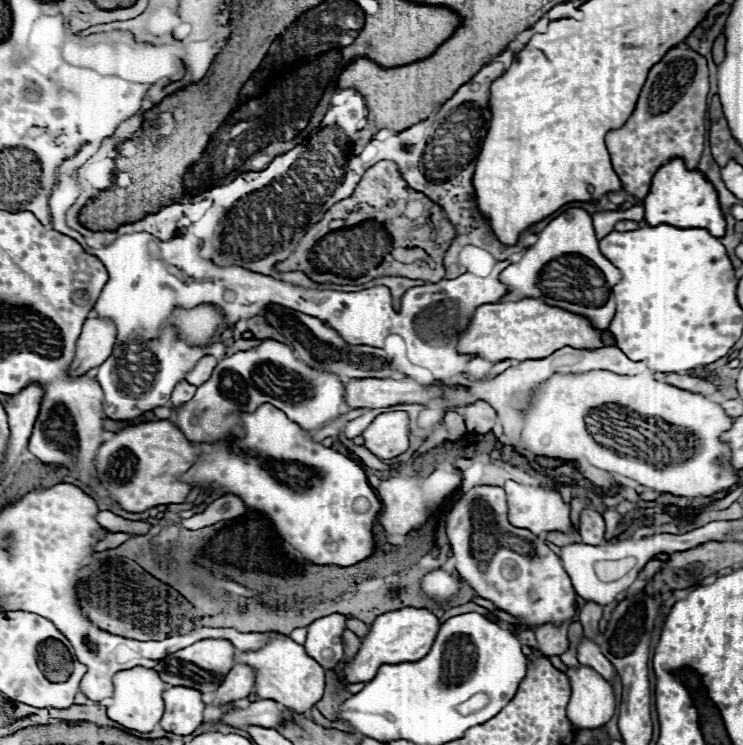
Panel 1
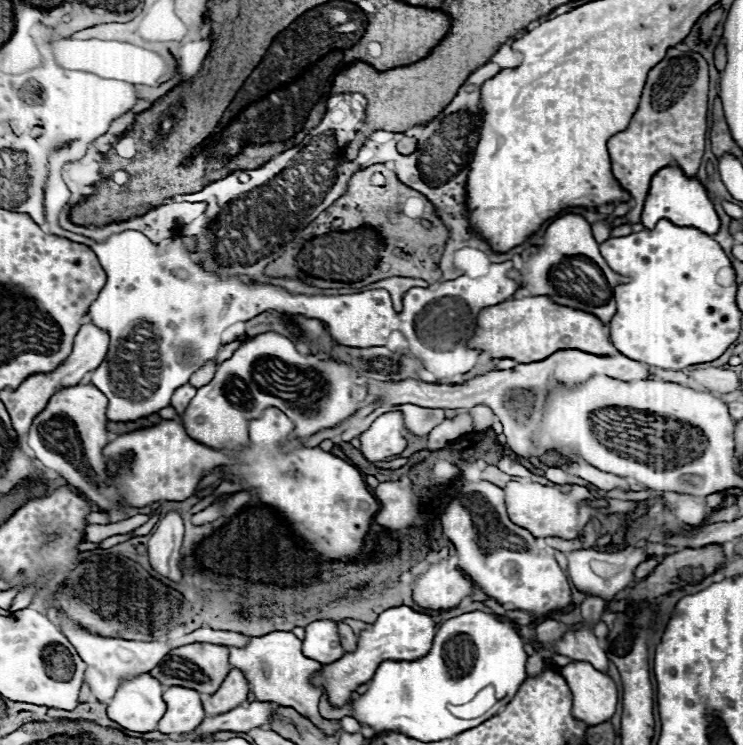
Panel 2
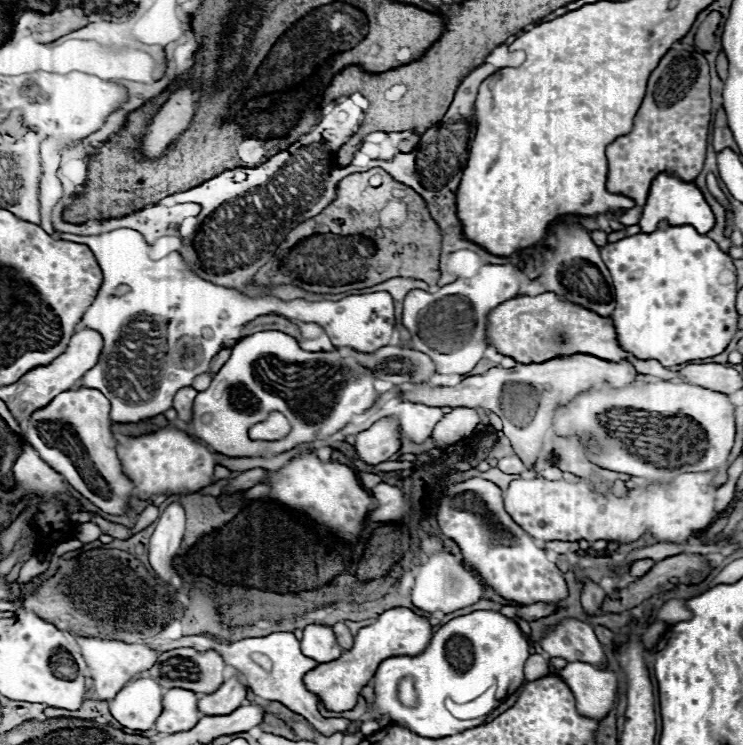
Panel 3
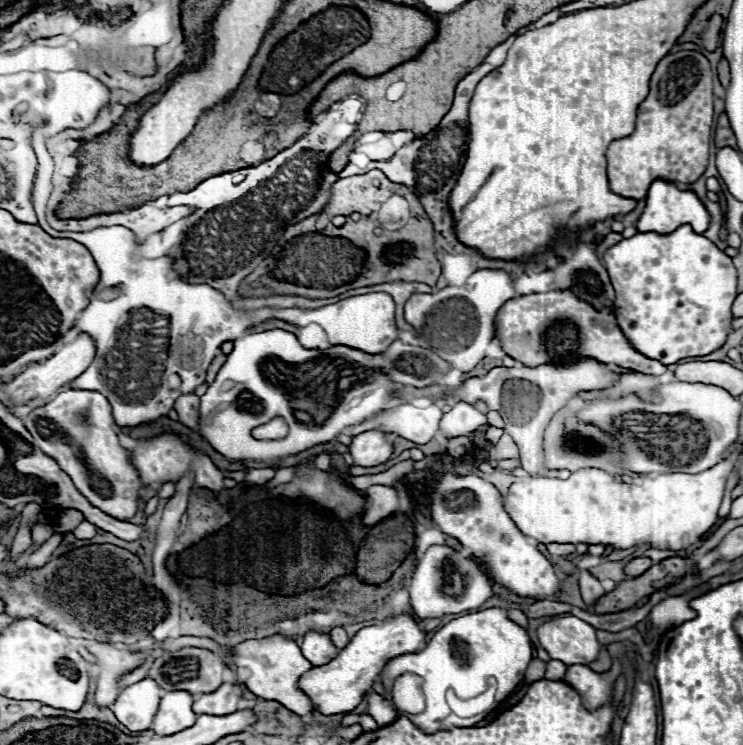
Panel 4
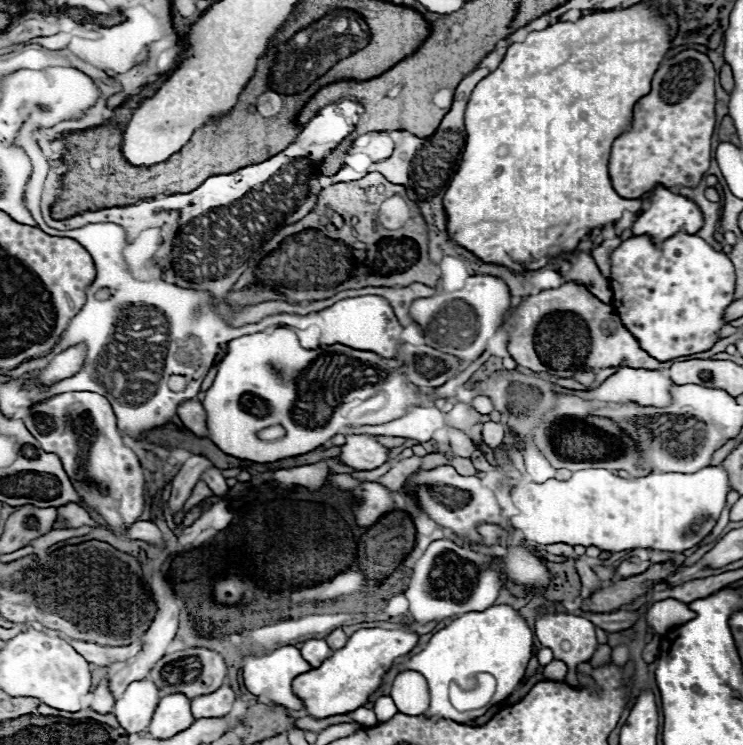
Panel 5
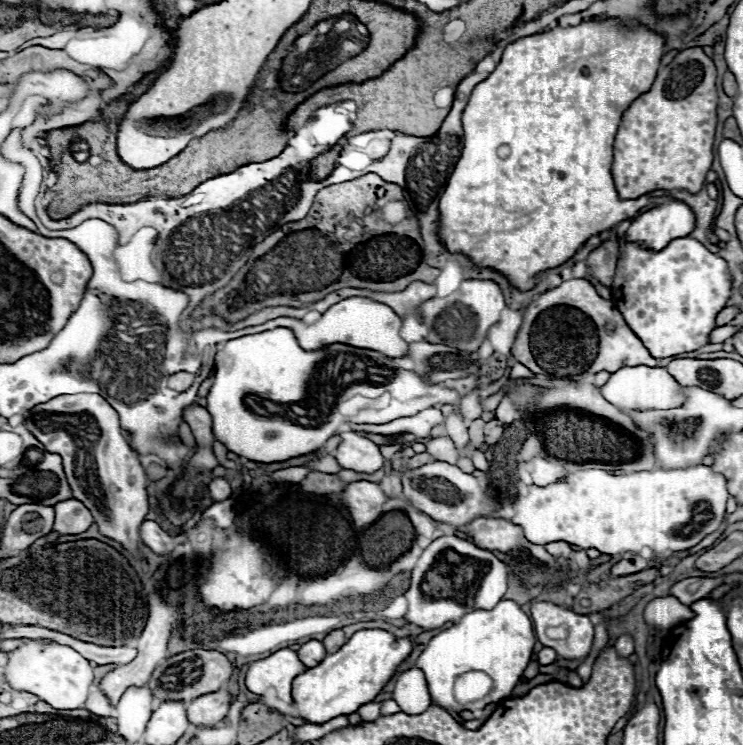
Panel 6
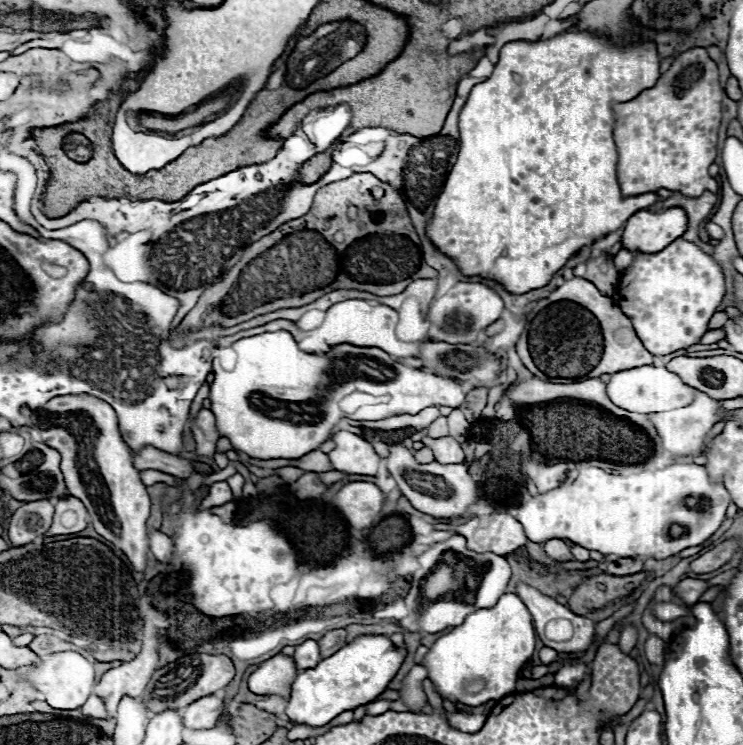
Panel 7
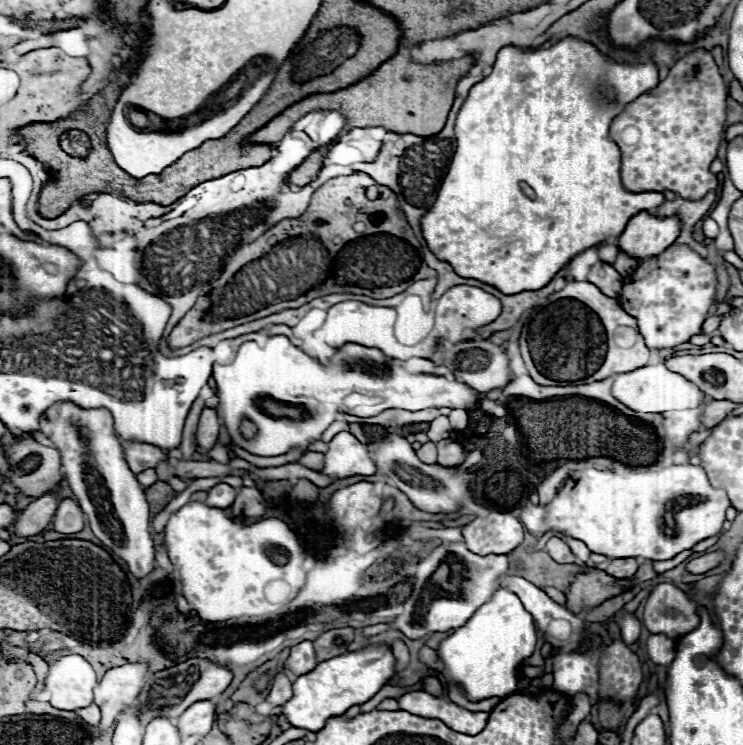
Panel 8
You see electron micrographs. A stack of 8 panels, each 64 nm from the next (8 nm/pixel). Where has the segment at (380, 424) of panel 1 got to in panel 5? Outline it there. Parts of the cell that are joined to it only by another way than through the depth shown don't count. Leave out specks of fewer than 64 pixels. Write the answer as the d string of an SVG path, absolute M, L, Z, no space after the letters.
M348 434L346 444L340 448L338 460L354 470L374 470L382 466L388 456L386 448L368 434Z

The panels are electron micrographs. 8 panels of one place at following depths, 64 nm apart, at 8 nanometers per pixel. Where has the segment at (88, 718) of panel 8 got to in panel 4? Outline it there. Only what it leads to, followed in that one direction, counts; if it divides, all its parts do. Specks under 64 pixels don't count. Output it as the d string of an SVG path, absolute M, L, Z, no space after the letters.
M88 642L88 650L96 654L98 658L96 664L100 664L94 704L100 708L110 708L118 698L120 676L140 666L146 658L146 652L128 652L126 646L122 644L102 644L102 642Z

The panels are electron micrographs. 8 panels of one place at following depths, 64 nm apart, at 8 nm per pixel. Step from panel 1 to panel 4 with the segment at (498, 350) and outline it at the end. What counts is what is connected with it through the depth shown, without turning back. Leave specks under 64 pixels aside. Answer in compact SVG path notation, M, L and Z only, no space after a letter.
M550 290L508 300L496 314L496 336L500 338L504 352L524 366L564 364L594 358L602 364L616 364L654 376L668 370L668 366L658 360L650 360L634 350L624 332L618 328L616 316L610 308L596 310L584 300L578 300L570 290Z

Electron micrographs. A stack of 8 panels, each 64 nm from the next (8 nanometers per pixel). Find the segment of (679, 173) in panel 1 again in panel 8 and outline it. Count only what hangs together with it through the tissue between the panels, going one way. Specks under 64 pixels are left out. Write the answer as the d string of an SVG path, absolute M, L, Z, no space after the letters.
M640 212L630 218L628 226L618 238L620 252L638 258L648 260L652 256L662 254L668 246L676 242L680 234L680 220L676 216L672 218L656 218L648 212Z

